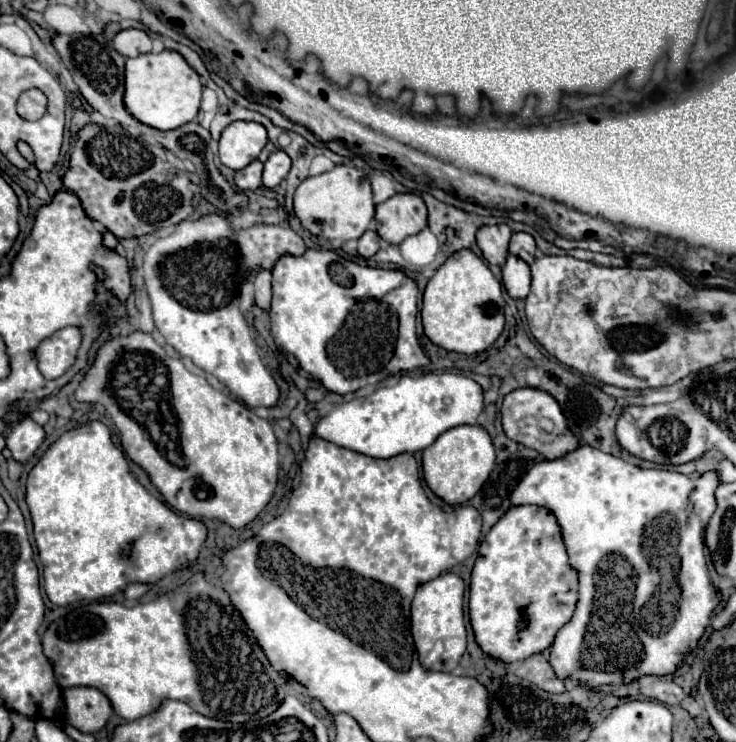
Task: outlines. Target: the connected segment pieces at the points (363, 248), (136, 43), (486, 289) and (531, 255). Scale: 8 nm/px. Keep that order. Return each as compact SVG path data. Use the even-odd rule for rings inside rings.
M365 231L359 237L359 247L357 247L359 255L363 255L365 259L369 259L371 255L375 255L379 251L379 235L375 231Z
M125 29L119 31L113 37L113 47L123 55L123 57L137 57L143 53L151 51L151 39L145 31L141 29Z
M471 249L453 253L429 279L423 293L423 329L425 335L439 347L463 355L485 351L503 331L503 291L483 259Z
M513 233L511 241L509 241L509 253L531 265L537 255L535 239L529 233Z

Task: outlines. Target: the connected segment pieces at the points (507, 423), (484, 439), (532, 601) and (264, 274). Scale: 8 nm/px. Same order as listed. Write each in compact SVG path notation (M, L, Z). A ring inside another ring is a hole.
M521 387L507 393L501 405L501 421L503 431L509 439L539 451L543 459L559 459L581 445L581 439L569 429L569 421L565 419L559 403L547 391L541 389Z
M459 425L447 429L423 451L423 477L427 487L449 505L467 503L487 481L495 465L495 449L489 433L479 425Z
M537 505L513 507L491 527L483 543L471 573L469 585L469 617L475 633L475 641L483 653L503 663L523 661L535 653L543 653L551 647L555 633L571 619L577 603L577 579L567 563L562 533L551 511ZM525 617L527 625L521 629L517 623Z
M257 269L255 271L255 301L259 307L269 309L271 301L271 271Z

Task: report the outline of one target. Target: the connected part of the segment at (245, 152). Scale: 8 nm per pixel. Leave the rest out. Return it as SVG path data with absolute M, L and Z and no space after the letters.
M233 121L219 139L219 159L225 167L237 171L249 165L267 143L267 131L255 121Z

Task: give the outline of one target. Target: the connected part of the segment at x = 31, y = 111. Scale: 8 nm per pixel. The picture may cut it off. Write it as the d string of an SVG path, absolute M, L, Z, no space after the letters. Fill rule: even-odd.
M29 89L25 93L21 93L19 101L17 101L17 113L23 119L33 119L33 117L41 117L47 109L47 97L39 91L39 89Z

